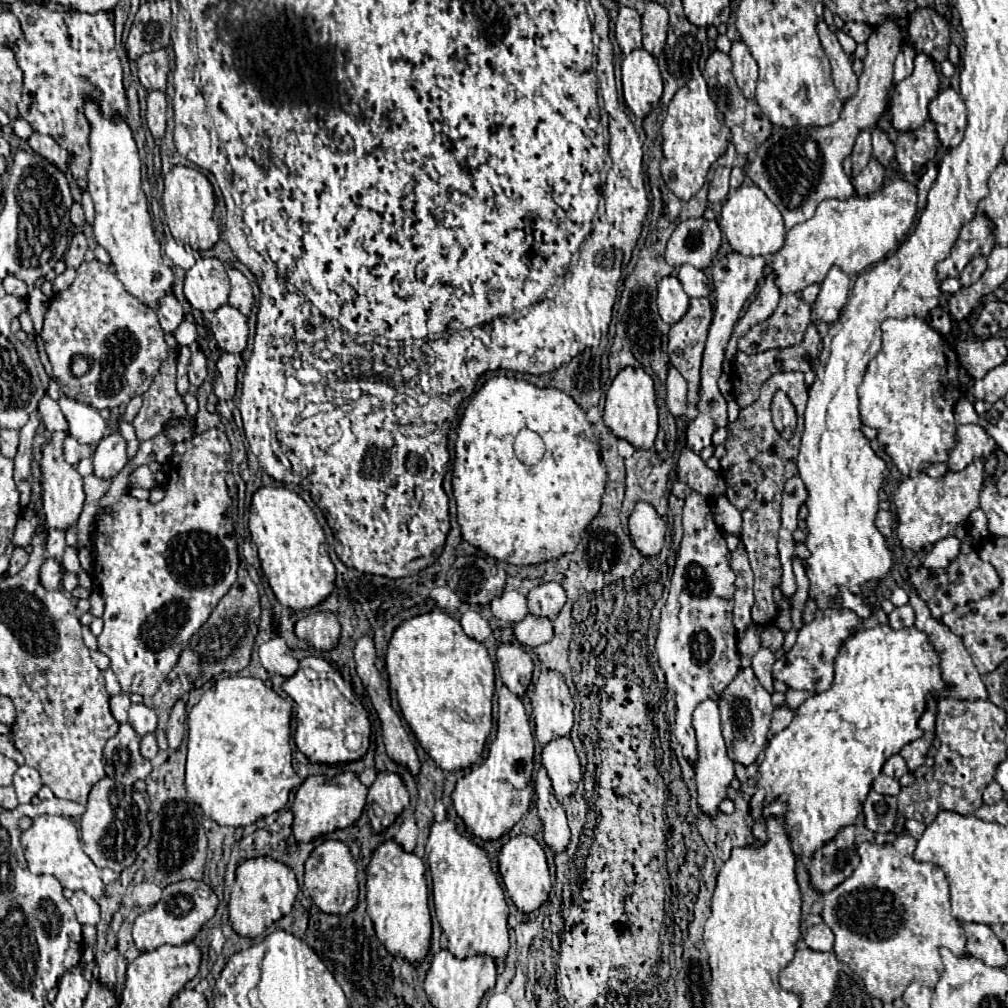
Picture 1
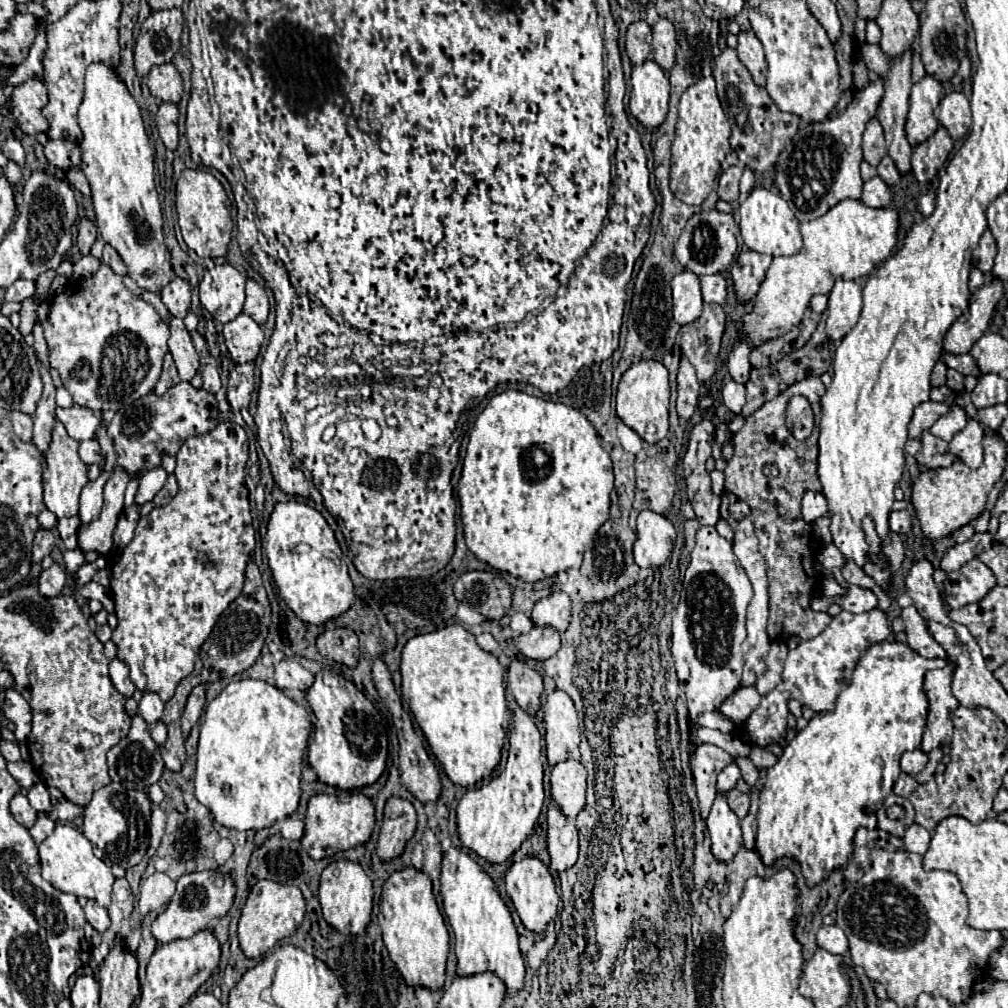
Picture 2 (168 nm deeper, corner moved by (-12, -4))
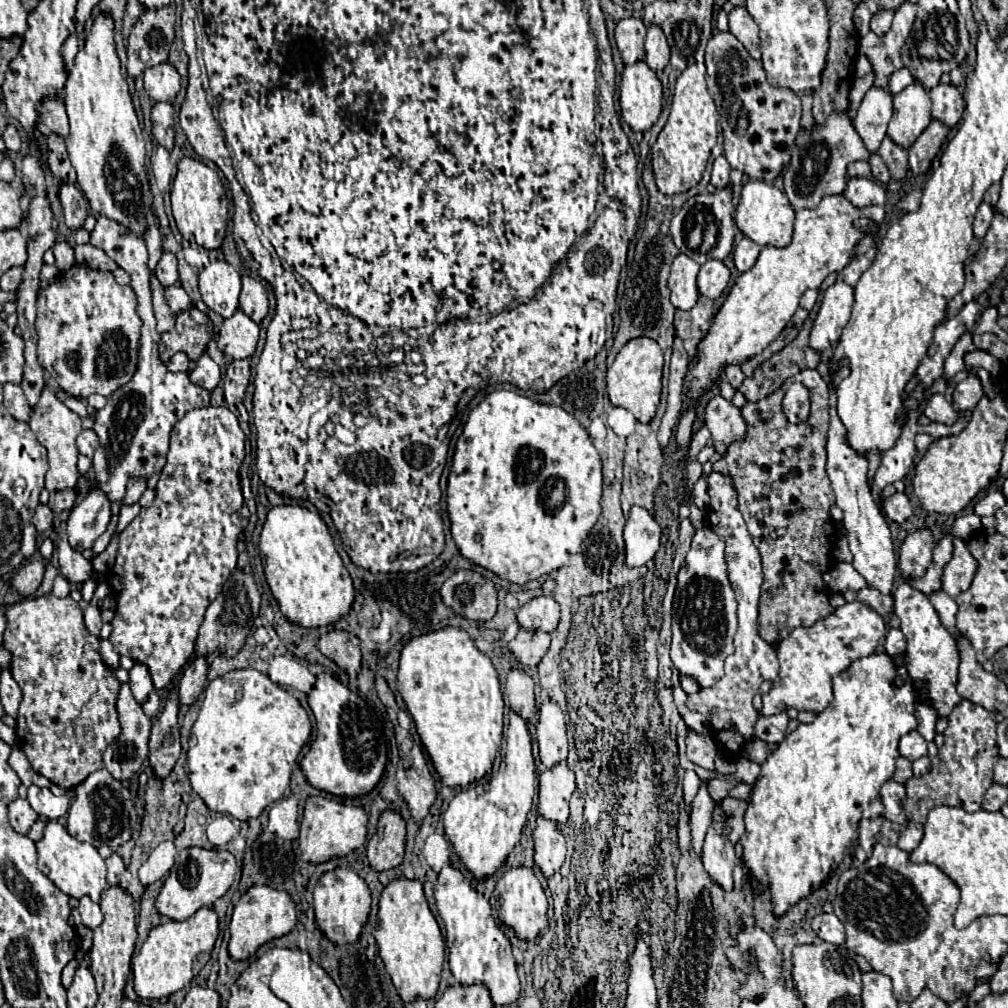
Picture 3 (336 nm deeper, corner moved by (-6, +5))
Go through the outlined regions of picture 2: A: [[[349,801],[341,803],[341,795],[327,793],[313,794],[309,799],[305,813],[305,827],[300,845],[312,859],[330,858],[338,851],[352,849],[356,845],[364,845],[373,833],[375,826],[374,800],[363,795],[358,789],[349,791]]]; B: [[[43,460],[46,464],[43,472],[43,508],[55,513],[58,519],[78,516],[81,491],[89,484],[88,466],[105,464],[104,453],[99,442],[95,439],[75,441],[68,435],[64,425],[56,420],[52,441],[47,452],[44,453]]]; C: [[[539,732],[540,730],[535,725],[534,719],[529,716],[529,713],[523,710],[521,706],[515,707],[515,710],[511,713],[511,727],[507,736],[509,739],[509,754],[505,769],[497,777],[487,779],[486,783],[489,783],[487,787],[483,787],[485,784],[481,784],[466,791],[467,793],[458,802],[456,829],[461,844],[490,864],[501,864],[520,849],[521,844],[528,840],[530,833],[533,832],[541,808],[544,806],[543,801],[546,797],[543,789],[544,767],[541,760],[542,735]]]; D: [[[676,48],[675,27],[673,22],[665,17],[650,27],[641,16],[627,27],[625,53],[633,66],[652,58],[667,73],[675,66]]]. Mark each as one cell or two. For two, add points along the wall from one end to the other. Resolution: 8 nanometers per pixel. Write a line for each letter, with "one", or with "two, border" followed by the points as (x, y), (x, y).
A: one
B: two, border (80, 442), (77, 448), (78, 456), (88, 465)
C: one
D: two, border (652, 27), (651, 42), (652, 57)

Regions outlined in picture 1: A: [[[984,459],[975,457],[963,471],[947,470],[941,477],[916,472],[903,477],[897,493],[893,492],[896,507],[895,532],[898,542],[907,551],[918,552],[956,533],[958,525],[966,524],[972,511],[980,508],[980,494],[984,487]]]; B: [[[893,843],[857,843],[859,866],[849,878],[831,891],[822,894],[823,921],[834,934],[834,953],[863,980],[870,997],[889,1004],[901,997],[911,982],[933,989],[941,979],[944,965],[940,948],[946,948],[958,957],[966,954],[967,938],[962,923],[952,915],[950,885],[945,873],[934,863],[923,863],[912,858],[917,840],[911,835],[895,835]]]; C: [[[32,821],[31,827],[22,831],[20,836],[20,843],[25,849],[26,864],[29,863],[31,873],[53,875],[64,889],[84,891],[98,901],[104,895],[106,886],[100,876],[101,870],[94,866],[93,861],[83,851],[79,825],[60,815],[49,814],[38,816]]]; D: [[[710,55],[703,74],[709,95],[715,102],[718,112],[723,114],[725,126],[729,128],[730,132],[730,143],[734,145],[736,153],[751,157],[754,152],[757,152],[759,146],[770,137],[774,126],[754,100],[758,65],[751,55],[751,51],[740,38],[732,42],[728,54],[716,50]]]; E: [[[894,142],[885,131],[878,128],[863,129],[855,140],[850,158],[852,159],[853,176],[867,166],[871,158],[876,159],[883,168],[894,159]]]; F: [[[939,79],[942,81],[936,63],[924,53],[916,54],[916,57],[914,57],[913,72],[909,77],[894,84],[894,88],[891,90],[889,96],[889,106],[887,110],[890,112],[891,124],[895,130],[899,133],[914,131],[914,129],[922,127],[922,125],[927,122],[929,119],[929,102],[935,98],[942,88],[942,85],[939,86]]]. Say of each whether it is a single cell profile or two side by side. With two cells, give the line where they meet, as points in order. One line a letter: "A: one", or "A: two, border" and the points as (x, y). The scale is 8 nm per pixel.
A: one
B: one
C: one
D: two, border (728, 54), (731, 62), (730, 71), (738, 88), (744, 96), (753, 99)
E: two, border (871, 129), (871, 143), (872, 157)
F: one

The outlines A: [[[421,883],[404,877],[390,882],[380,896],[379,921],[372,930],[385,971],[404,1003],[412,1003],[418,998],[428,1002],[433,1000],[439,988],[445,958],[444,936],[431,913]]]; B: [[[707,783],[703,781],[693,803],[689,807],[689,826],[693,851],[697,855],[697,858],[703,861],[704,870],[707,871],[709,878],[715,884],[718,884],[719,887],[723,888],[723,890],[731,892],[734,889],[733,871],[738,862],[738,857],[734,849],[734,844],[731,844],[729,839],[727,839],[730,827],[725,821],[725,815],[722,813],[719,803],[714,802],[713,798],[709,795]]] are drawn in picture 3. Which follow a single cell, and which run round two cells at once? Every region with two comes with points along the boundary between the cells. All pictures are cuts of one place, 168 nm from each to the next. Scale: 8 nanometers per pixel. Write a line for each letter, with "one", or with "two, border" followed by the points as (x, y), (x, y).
A: one
B: two, border (716, 803), (712, 811), (711, 823), (704, 836), (701, 859)

